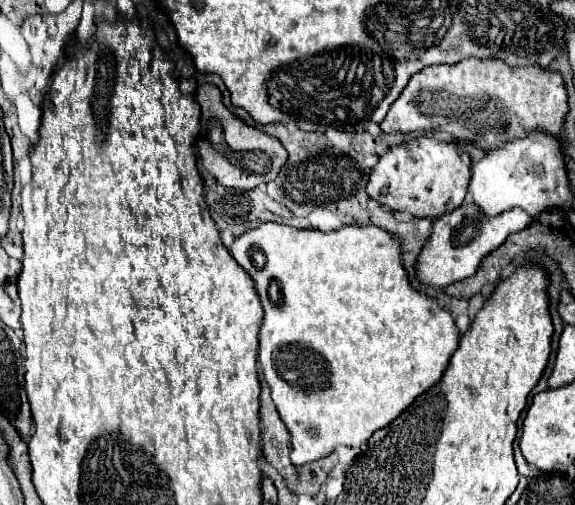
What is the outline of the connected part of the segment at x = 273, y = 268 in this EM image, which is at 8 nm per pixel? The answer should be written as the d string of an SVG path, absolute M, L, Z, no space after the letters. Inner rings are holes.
M263 223L257 229L245 231L241 237L237 237L231 245L231 255L251 275L251 279L257 287L257 295L263 305L263 321L261 321L261 331L259 331L259 363L263 369L263 377L271 387L273 403L275 403L283 423L289 427L289 433L293 435L291 459L295 465L309 463L313 459L321 459L339 445L359 447L377 429L381 429L381 427L389 425L393 419L397 419L397 415L401 415L421 393L425 393L429 387L433 387L441 381L441 377L447 369L447 361L449 361L451 353L457 349L459 327L455 325L451 311L441 307L437 303L437 299L431 299L425 293L419 293L417 289L411 287L409 273L405 271L403 261L401 261L401 243L389 231L375 227L375 225L369 225L369 227L343 225L337 231L323 233L317 229L295 229L289 225L279 225L279 223ZM253 255L263 255L263 261L265 261L263 267L255 265ZM309 425L315 425L317 435L311 435Z

